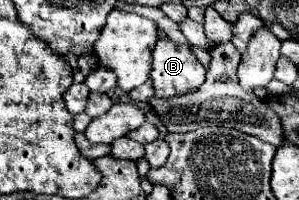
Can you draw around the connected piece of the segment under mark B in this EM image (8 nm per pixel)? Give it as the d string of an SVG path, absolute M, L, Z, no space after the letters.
M163 37L153 49L149 77L157 97L173 97L197 89L203 83L205 67L187 45L175 45L169 37Z

